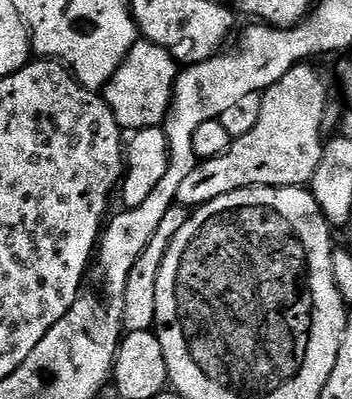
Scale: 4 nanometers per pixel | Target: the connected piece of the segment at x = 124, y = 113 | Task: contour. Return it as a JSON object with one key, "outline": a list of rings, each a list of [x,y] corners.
{"outline":[[[144,39],[133,44],[119,71],[115,71],[103,90],[105,102],[111,107],[122,130],[152,129],[164,122],[169,102],[173,100],[173,85],[177,81],[178,72],[178,62],[168,49]]]}

